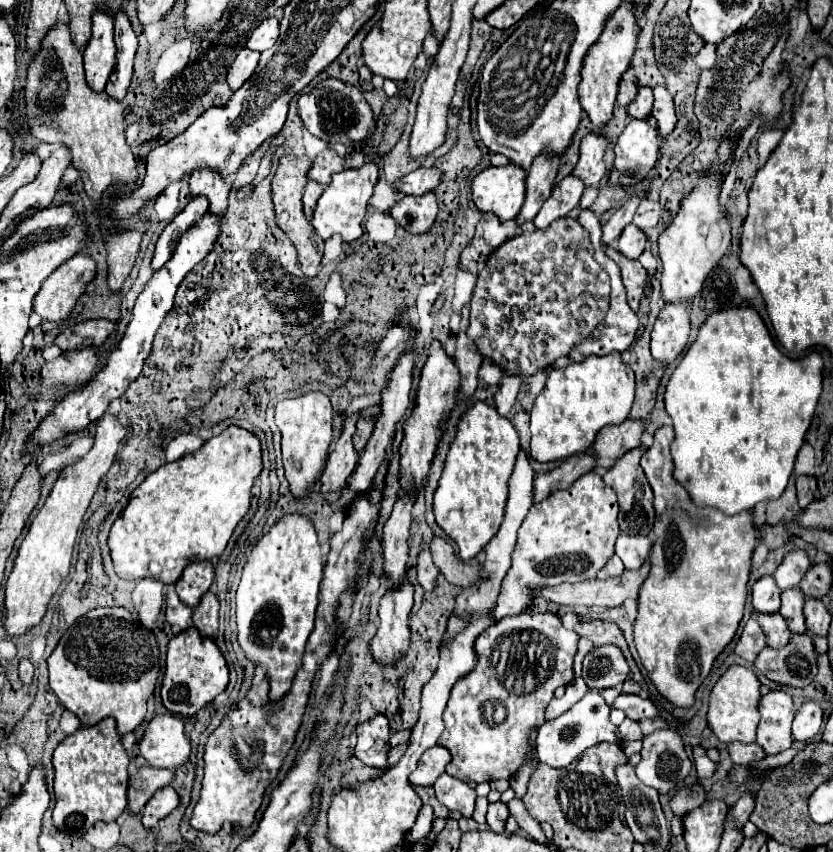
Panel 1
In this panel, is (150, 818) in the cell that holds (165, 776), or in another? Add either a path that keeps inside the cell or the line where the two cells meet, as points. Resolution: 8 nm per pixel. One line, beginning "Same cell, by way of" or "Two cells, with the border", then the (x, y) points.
Two cells, with the border (141, 814), (146, 803), (152, 798), (152, 795), (156, 794), (156, 791), (171, 785)

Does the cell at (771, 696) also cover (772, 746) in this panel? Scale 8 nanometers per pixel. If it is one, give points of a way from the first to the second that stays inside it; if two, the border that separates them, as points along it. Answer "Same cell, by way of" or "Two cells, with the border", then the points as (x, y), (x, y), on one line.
Same cell, by way of (785, 724)

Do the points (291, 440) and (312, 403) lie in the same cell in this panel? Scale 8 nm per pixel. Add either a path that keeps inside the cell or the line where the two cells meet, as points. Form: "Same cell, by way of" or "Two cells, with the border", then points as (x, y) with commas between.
Same cell, by way of (295, 441)

